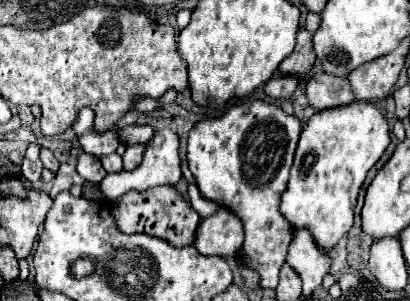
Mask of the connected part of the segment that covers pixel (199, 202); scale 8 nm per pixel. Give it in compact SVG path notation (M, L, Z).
M194 183L188 187L188 195L190 195L190 203L192 203L194 211L196 211L202 219L206 219L206 217L214 215L218 209L222 209L220 203L212 201L212 199L204 199L204 197L200 195L200 191L198 191L198 187L196 187Z

